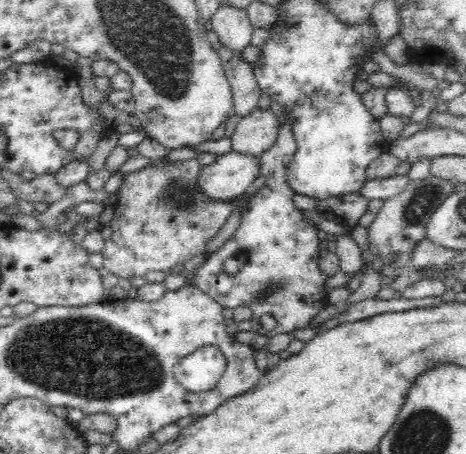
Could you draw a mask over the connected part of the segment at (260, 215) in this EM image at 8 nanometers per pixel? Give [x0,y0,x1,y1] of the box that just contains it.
[191,120,327,336]

